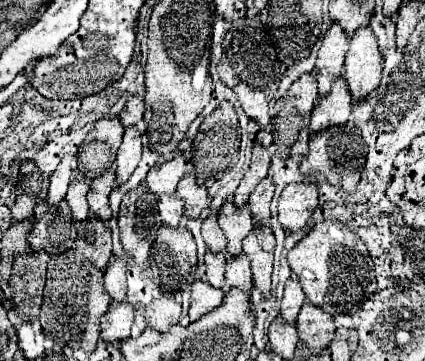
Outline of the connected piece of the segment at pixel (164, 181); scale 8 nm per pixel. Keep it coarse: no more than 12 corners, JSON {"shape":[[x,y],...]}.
{"shape":[[178,154],[154,166],[146,176],[148,190],[156,196],[172,196],[184,176],[186,162]]}

